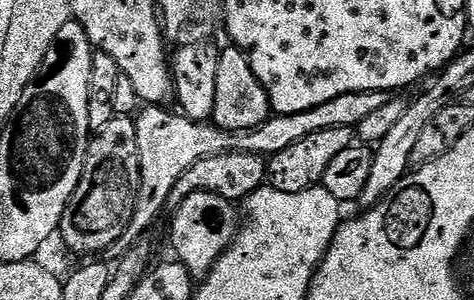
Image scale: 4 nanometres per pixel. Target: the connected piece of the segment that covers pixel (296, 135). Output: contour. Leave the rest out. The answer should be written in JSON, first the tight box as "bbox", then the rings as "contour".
{"bbox":[107,92,391,262],"contour":[[[356,92],[342,94],[339,98],[331,98],[331,102],[323,102],[323,106],[315,106],[315,110],[303,110],[303,114],[270,115],[263,126],[246,132],[225,132],[212,122],[189,120],[180,111],[172,110],[159,104],[142,107],[135,116],[135,135],[139,145],[139,194],[135,214],[123,230],[123,234],[107,250],[110,261],[116,262],[128,254],[136,244],[142,243],[145,231],[152,226],[167,208],[171,198],[171,190],[175,190],[175,182],[183,178],[186,170],[191,170],[199,158],[207,158],[224,152],[246,152],[256,156],[270,157],[279,154],[279,150],[287,150],[287,146],[307,138],[307,134],[315,134],[318,130],[335,130],[335,126],[356,129],[363,118],[368,118],[374,110],[386,105],[391,98],[387,92]]]}

